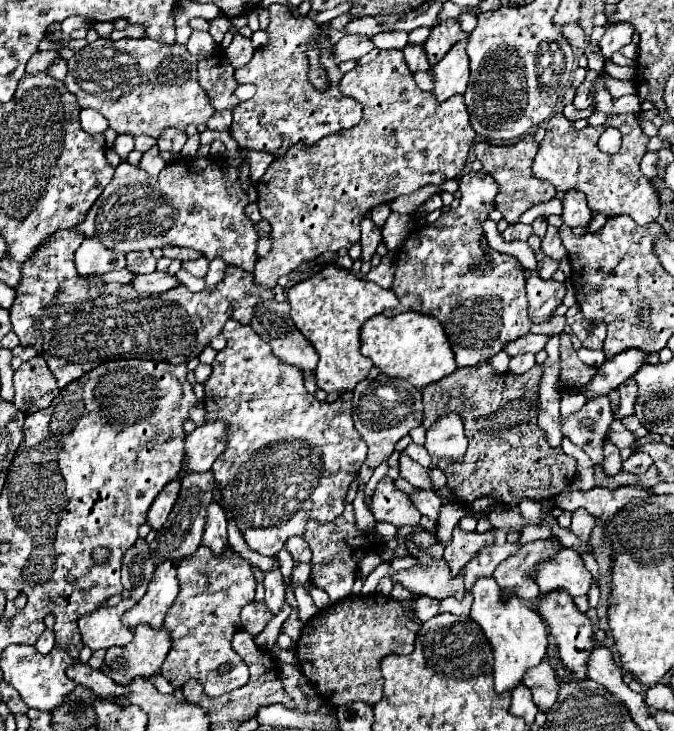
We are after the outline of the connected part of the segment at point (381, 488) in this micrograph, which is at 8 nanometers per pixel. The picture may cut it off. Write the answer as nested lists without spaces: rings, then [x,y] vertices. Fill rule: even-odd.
[[[384,477],[372,497],[370,511],[376,521],[392,523],[396,527],[416,527],[422,519],[420,511],[414,507],[410,497],[394,487],[390,477]]]

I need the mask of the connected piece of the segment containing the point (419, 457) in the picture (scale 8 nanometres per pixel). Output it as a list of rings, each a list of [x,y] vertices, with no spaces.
[[[410,443],[410,447],[404,449],[404,453],[406,453],[408,457],[412,457],[416,463],[420,463],[424,469],[430,469],[430,467],[432,467],[432,457],[428,455],[428,451],[426,451],[422,445]]]

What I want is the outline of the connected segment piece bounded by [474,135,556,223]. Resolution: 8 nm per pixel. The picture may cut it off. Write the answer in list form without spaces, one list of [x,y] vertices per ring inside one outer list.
[[[526,135],[524,139],[520,139],[518,143],[514,145],[508,145],[508,147],[494,147],[486,141],[482,143],[476,143],[474,145],[474,153],[476,153],[476,159],[482,161],[484,165],[484,171],[488,175],[492,175],[496,179],[496,183],[500,185],[500,193],[496,197],[496,209],[502,211],[504,219],[508,223],[518,223],[520,215],[538,205],[538,203],[544,203],[544,201],[550,201],[554,195],[556,195],[556,189],[548,183],[548,181],[540,181],[532,175],[530,171],[530,165],[532,165],[532,159],[538,151],[538,143],[534,141],[532,135]]]

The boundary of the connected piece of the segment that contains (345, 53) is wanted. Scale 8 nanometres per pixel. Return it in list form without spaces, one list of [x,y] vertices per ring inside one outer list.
[[[346,35],[336,45],[336,63],[342,63],[346,59],[358,59],[374,49],[374,43],[370,35]]]

